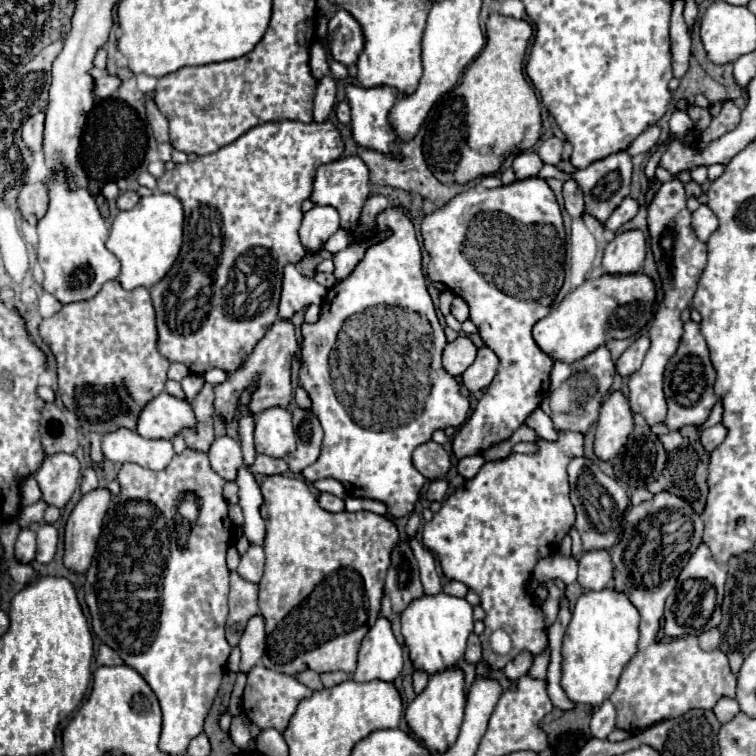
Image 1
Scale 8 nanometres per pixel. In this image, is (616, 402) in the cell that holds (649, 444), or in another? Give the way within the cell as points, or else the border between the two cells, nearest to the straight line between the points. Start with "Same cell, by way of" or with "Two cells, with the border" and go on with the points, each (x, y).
Two cells, with the border (609, 463), (618, 455), (618, 452), (620, 452), (620, 450), (627, 444), (629, 435), (631, 435), (634, 427), (633, 413)

